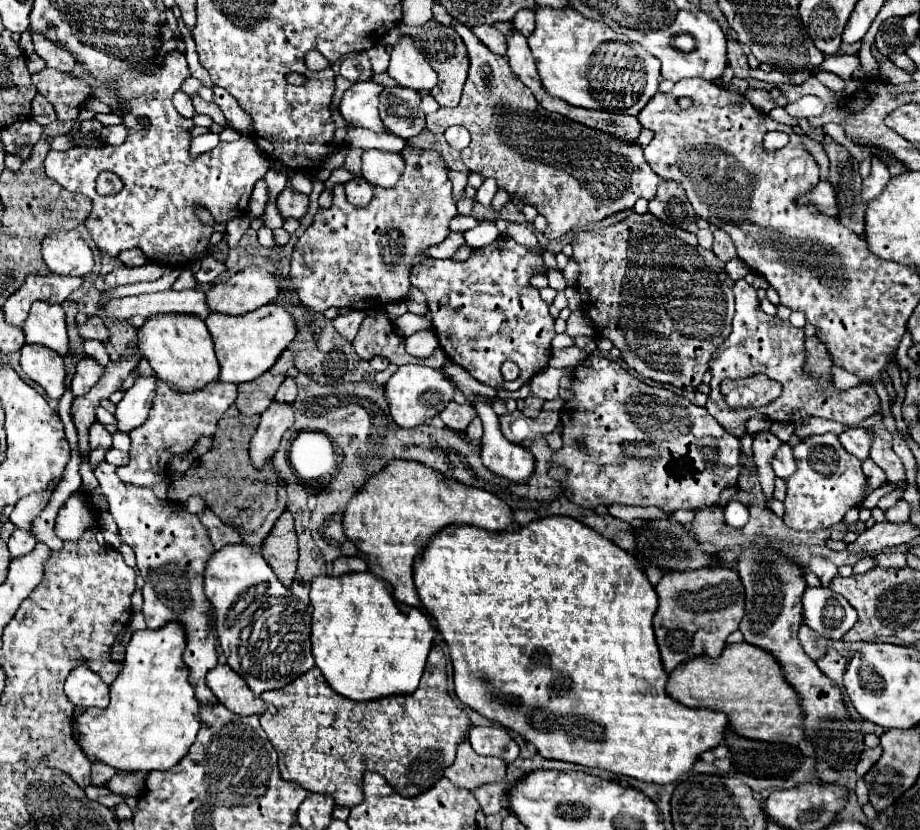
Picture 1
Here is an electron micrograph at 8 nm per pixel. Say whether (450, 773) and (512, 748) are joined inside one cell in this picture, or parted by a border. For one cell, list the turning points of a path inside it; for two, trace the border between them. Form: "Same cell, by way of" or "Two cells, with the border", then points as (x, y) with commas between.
Two cells, with the border (466, 737), (476, 753), (483, 756), (497, 757), (507, 764)

